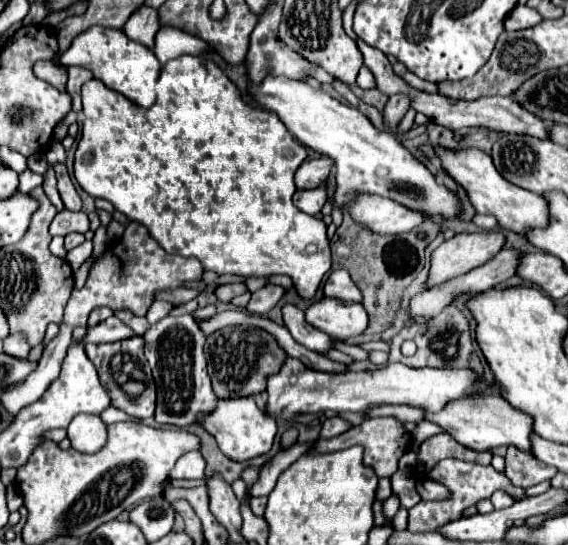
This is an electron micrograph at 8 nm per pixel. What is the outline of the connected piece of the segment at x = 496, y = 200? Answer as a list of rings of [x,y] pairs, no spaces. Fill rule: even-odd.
[[[437,149],[441,157],[443,169],[465,187],[469,193],[469,199],[477,213],[481,215],[493,215],[503,229],[509,229],[521,237],[527,237],[527,231],[531,229],[543,229],[549,223],[549,211],[547,211],[547,199],[541,195],[535,195],[531,191],[519,189],[513,183],[507,183],[499,171],[495,169],[489,155],[485,155],[479,149],[463,149],[463,151],[449,151],[449,149]]]

